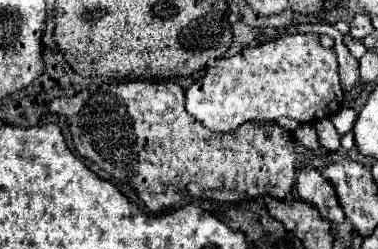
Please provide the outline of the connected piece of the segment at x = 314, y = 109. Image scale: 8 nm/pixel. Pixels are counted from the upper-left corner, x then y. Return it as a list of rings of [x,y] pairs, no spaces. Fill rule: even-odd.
[[[289,34],[243,50],[231,58],[219,58],[205,70],[203,78],[187,90],[187,112],[213,132],[233,132],[247,120],[267,124],[289,116],[301,124],[311,124],[337,114],[343,108],[343,88],[339,84],[335,52],[323,48],[317,38],[317,34]]]

